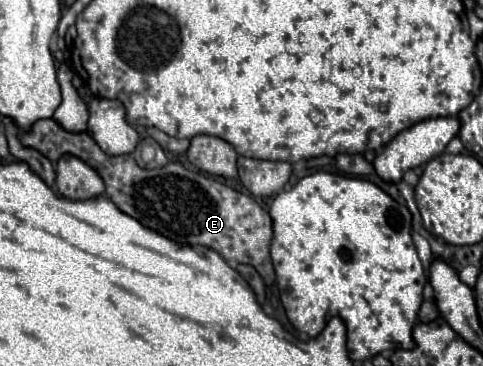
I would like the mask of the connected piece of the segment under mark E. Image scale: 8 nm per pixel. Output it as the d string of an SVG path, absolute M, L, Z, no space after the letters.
M40 119L28 131L20 131L20 141L42 151L54 163L64 153L80 157L104 179L106 197L110 197L120 211L140 219L142 225L164 233L180 245L204 245L218 251L228 261L236 259L238 263L250 263L258 269L266 285L274 283L274 269L270 261L272 221L252 197L238 193L216 179L188 171L180 163L168 163L158 169L142 169L136 165L132 155L110 157L98 149L88 131L70 133L54 119Z

